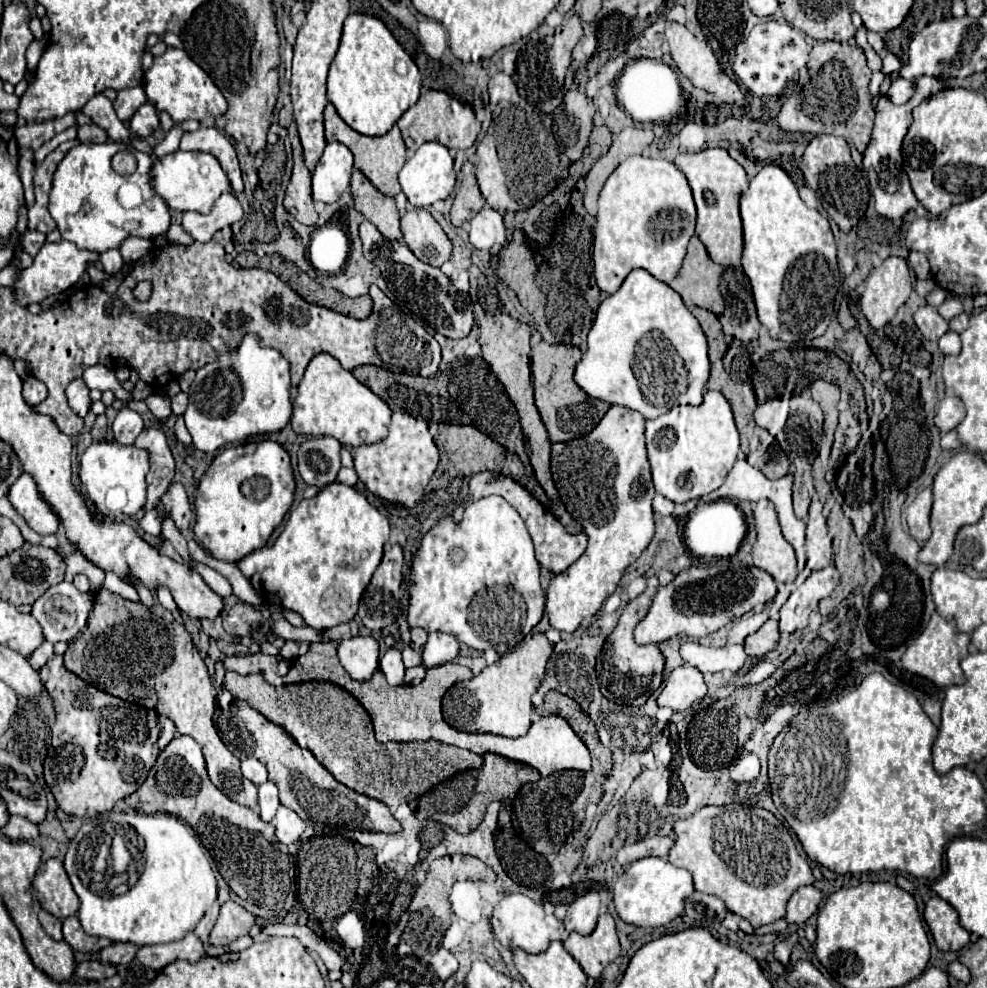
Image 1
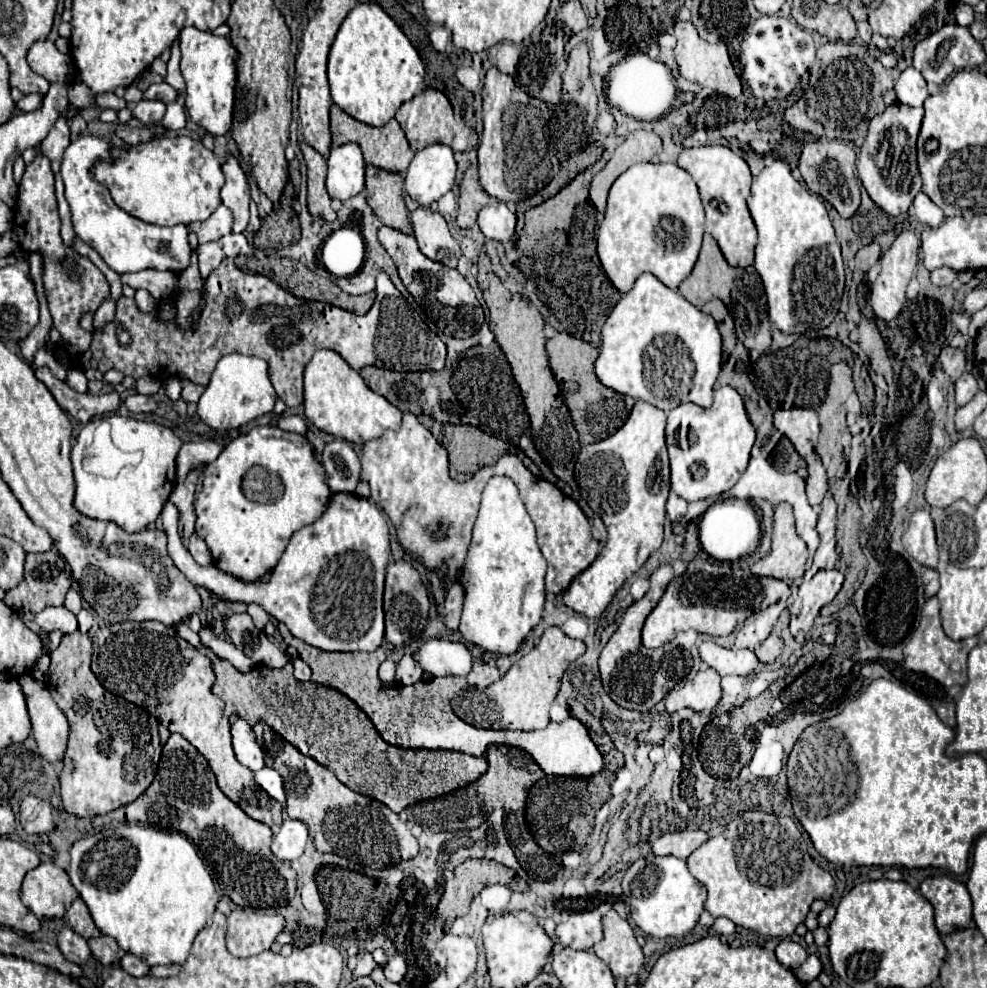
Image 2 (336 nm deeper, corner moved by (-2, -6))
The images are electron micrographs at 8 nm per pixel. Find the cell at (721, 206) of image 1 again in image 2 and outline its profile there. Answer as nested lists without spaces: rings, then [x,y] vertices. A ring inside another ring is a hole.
[[[697,147],[697,149],[683,149],[677,165],[685,169],[697,183],[701,201],[705,207],[705,231],[711,233],[727,263],[733,267],[749,267],[753,265],[753,249],[757,245],[757,229],[753,217],[747,209],[747,195],[750,195],[751,171],[745,159],[735,155],[729,147]]]

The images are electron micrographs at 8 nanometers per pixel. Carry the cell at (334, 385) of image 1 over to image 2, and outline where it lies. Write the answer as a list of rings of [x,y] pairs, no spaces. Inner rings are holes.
[[[331,349],[317,351],[305,367],[305,415],[321,431],[355,445],[377,439],[387,429],[399,429],[401,425],[401,411],[383,395],[371,391],[359,371],[351,369],[349,363]]]

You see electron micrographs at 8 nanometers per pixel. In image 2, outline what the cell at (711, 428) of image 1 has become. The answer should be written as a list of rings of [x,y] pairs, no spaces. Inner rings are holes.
[[[719,387],[715,391],[715,401],[709,409],[703,409],[695,403],[681,403],[667,417],[667,449],[671,459],[671,491],[687,501],[699,501],[707,497],[721,495],[729,491],[749,463],[749,453],[755,443],[755,427],[751,425],[743,399],[733,387]]]

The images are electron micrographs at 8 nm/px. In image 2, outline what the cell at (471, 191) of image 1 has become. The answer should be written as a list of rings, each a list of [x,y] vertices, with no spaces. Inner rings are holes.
[[[471,165],[465,171],[461,181],[461,195],[459,195],[459,215],[457,225],[461,229],[469,229],[477,223],[477,213],[489,203],[487,191],[481,187],[477,177],[477,165]]]

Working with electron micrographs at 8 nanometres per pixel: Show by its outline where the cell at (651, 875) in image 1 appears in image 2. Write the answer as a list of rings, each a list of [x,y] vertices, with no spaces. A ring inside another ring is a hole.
[[[641,857],[637,859],[625,873],[623,877],[623,895],[625,901],[631,907],[631,917],[635,921],[635,925],[649,937],[681,937],[685,933],[689,933],[697,921],[699,915],[703,913],[703,903],[707,899],[707,889],[689,873],[687,869],[687,861],[685,859],[677,859],[677,857]]]

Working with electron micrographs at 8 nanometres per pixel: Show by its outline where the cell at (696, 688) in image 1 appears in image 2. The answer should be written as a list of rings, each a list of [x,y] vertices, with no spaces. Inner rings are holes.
[[[701,669],[693,681],[667,693],[667,713],[675,713],[683,707],[693,711],[713,711],[721,699],[721,677],[715,669]]]

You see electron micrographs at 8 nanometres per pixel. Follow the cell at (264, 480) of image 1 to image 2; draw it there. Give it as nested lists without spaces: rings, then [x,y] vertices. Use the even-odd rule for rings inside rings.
[[[277,425],[253,427],[233,439],[221,455],[207,465],[201,479],[201,491],[195,497],[195,533],[205,539],[217,569],[241,581],[257,581],[277,565],[291,535],[325,513],[331,495],[333,493],[325,483],[325,469],[315,459],[313,445],[307,437],[283,431]]]

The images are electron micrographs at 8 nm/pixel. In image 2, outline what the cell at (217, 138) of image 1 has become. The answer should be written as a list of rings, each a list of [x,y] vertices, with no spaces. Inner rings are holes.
[[[231,155],[223,165],[223,173],[225,173],[225,185],[221,189],[221,199],[223,199],[223,205],[227,205],[233,213],[233,219],[235,219],[233,233],[243,233],[249,223],[249,201],[251,201],[247,177],[241,171],[237,159]]]

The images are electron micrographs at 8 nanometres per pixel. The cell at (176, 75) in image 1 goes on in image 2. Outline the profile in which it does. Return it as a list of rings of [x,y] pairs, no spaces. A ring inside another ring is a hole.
[[[195,27],[181,31],[181,73],[187,83],[185,109],[189,117],[211,135],[225,135],[231,127],[233,101],[235,101],[235,61],[237,49],[227,37],[213,35]]]

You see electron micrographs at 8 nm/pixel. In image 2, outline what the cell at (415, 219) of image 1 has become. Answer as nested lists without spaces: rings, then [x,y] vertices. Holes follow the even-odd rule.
[[[417,207],[411,213],[411,223],[423,255],[447,267],[457,267],[461,249],[459,243],[451,237],[447,221],[443,219],[441,213],[431,211],[427,207]]]

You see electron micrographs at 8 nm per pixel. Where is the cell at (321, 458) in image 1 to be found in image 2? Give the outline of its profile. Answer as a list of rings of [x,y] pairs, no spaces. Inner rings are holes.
[[[343,439],[331,441],[323,451],[327,485],[333,493],[355,493],[359,483],[361,463],[351,443]]]

